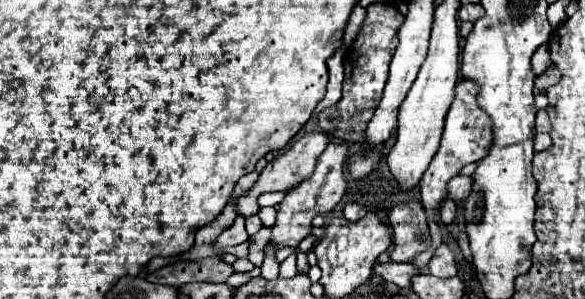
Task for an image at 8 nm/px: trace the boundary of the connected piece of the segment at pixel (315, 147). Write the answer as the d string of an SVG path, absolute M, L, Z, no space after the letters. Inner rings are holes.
M310 131L304 137L300 137L296 143L292 143L282 155L276 155L274 161L270 161L264 167L264 171L260 173L260 179L256 181L256 185L252 187L252 191L248 195L244 195L244 197L238 197L238 213L242 213L244 217L256 215L258 209L260 209L260 205L256 201L260 193L264 193L264 191L284 191L286 193L292 185L296 185L296 183L304 181L306 177L310 177L310 173L312 173L312 169L316 165L316 159L326 149L328 141L330 139L328 139L326 131Z

